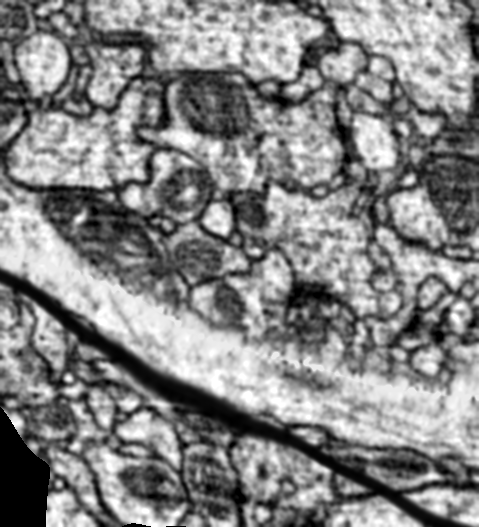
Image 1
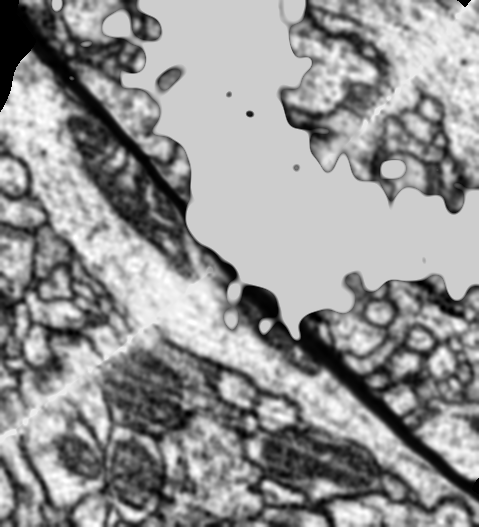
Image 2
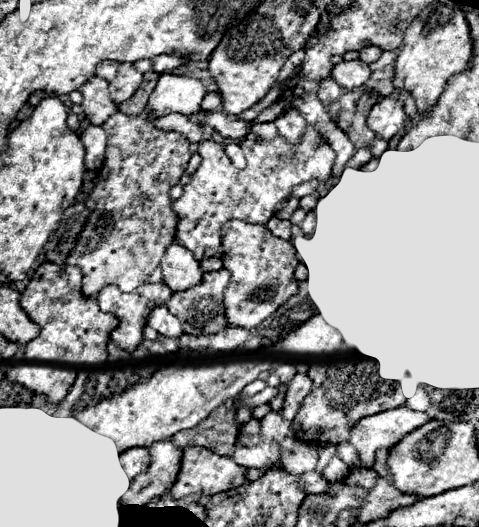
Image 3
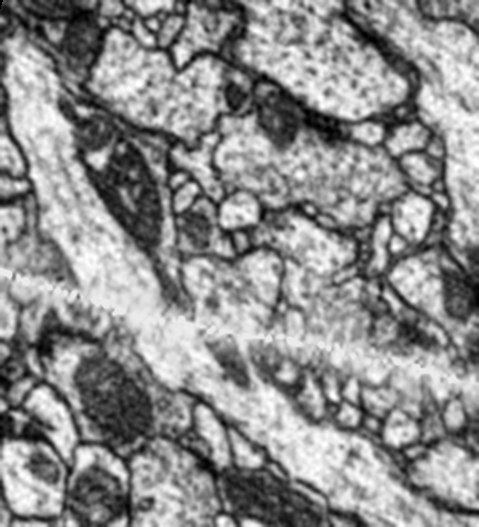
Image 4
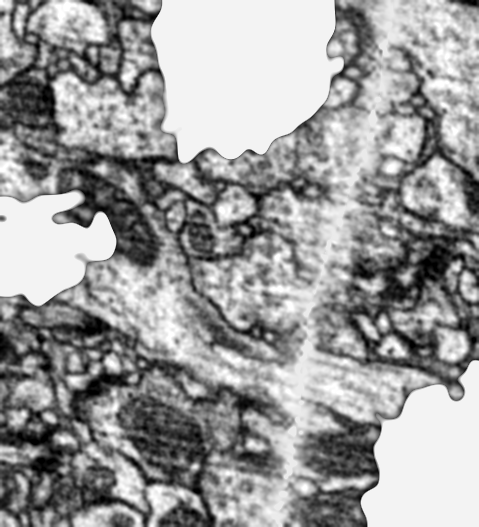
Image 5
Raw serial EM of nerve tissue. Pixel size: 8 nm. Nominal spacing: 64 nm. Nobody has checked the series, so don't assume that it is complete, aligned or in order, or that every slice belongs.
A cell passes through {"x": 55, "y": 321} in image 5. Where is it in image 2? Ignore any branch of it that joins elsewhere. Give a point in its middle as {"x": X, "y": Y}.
{"x": 51, "y": 250}

